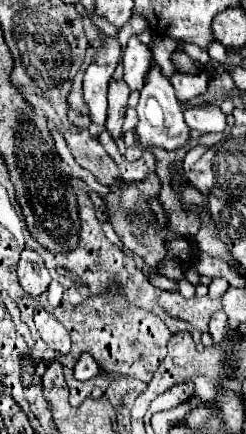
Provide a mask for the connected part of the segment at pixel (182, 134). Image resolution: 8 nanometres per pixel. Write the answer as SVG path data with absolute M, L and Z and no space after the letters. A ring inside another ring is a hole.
M156 63L152 65L150 73L146 75L146 83L144 83L144 89L140 91L140 103L138 103L136 111L140 117L136 133L138 133L142 147L160 147L166 151L178 151L190 141L190 129L184 123L182 105L178 103L178 99L174 95L174 87L170 85L168 77L164 77L160 73L160 67Z

